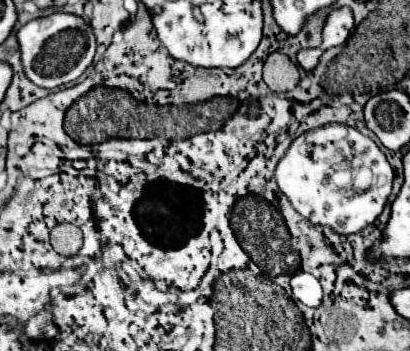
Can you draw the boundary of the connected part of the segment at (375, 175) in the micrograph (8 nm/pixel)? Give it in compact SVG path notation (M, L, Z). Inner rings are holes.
M325 124L293 140L275 168L279 190L309 222L331 226L337 234L355 234L383 212L393 186L393 168L379 146L345 124Z

